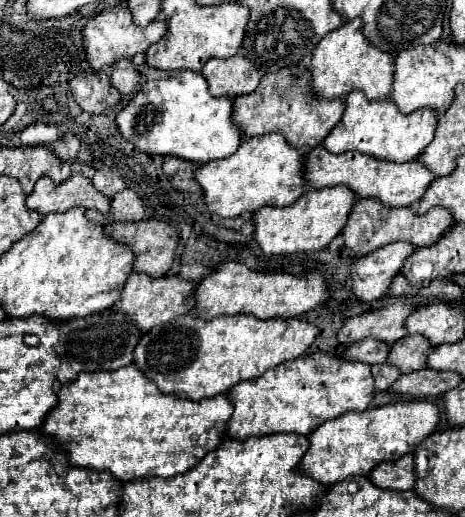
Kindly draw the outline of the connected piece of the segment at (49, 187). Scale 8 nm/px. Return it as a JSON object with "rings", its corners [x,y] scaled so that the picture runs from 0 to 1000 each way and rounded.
{"rings":[[[161,335],[144,350],[118,358],[110,342],[88,342],[75,354],[71,373],[58,381],[58,400],[71,408],[84,408],[88,416],[118,412],[118,408],[144,408],[153,400],[183,400],[183,404],[209,404],[217,412],[234,408],[239,385],[213,373],[196,346]]]}

